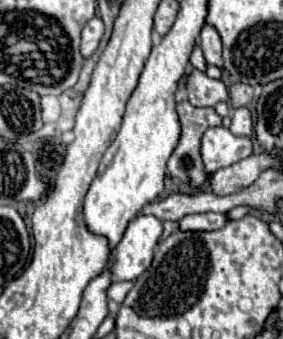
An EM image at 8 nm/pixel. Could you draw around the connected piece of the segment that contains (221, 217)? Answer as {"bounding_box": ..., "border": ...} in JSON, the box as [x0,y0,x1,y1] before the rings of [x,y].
{"bounding_box":[178,213,228,231],"border":[[[198,213],[198,215],[186,215],[178,221],[182,231],[214,231],[228,223],[228,217],[224,213]]]}

